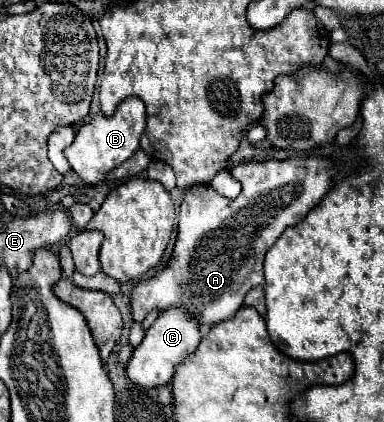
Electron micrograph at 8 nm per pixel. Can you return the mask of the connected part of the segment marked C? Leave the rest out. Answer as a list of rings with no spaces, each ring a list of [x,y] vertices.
[[[169,307],[169,311],[163,311],[157,317],[157,321],[147,329],[141,345],[133,351],[131,361],[127,365],[129,379],[145,389],[169,383],[175,367],[183,359],[187,359],[201,341],[201,329],[195,319],[197,317],[189,315],[189,311],[185,311],[185,307]]]

